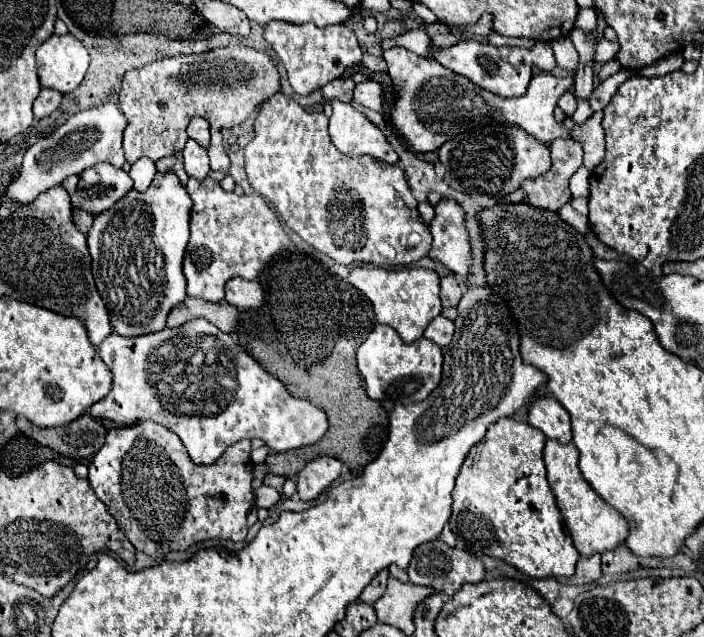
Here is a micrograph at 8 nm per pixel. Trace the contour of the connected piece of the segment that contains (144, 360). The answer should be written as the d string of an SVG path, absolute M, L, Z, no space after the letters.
M195 319L193 323L185 323L185 327L165 329L137 339L125 339L111 333L99 345L99 355L111 369L113 383L109 395L89 407L89 415L95 419L109 419L119 425L155 421L179 435L191 461L197 465L215 463L221 453L239 439L263 439L273 451L289 451L313 445L327 431L327 415L321 409L305 399L293 399L281 381L273 381L273 377L255 363L255 359L245 353L231 335L219 331L209 321Z

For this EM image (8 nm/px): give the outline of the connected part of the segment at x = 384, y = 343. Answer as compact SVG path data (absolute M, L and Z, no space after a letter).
M377 325L367 339L357 349L359 373L365 379L367 395L371 399L383 401L389 399L393 403L415 403L423 401L441 381L441 363L443 351L439 345L421 337L413 343L403 343L401 337L389 325Z

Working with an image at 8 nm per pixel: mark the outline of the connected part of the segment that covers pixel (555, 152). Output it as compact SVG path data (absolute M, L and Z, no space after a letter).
M557 139L551 149L551 169L535 179L525 179L521 191L525 193L521 203L527 203L545 211L559 211L571 199L569 177L583 163L581 143L571 139Z

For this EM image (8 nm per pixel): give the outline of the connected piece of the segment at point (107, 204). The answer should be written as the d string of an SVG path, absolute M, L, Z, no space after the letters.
M97 163L79 175L77 189L71 195L71 207L99 215L111 209L131 189L133 181L129 173L111 167L109 163Z

